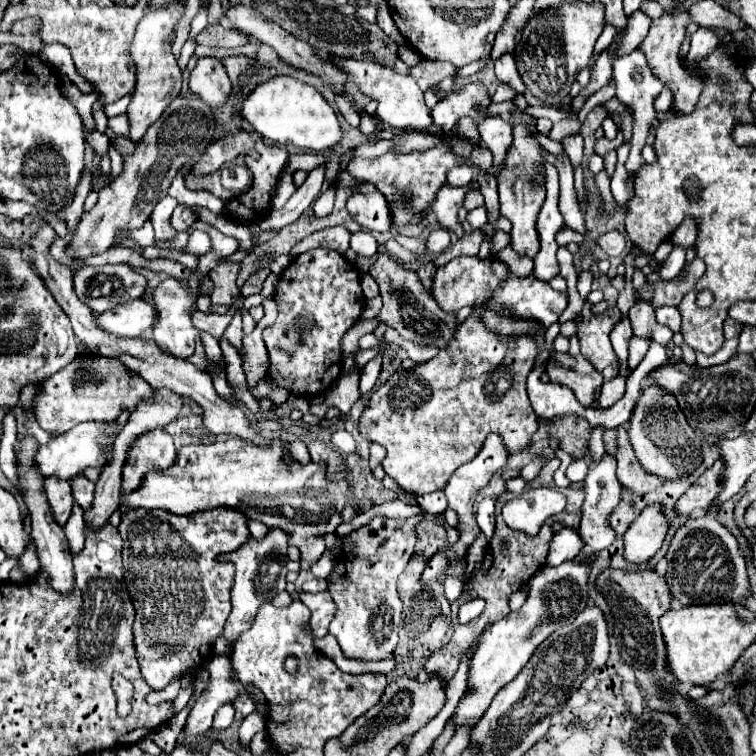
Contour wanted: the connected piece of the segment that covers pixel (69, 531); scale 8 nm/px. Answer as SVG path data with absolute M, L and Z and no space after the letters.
M73 506L71 518L65 524L65 534L69 540L71 554L79 554L85 544L85 522L83 522L83 508L81 506Z

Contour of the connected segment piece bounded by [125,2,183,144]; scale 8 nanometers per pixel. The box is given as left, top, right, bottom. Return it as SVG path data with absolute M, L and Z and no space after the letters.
M173 2L169 8L161 10L149 10L141 18L137 32L131 42L131 58L135 62L135 74L137 74L137 86L131 96L131 104L127 106L127 118L129 118L129 140L137 144L147 132L147 128L163 114L163 110L179 96L181 92L181 70L177 66L177 60L171 54L171 46L165 44L165 38L173 34L175 24L179 22L183 12L183 6L179 2Z

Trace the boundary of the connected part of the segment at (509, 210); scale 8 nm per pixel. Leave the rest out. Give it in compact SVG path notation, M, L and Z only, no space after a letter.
M513 124L513 144L507 152L507 160L505 160L505 168L503 172L497 176L497 184L499 184L499 202L501 202L501 216L509 218L513 228L511 228L511 246L523 254L523 256L529 256L533 258L537 252L539 252L539 234L537 234L537 214L543 206L543 200L545 200L545 176L543 176L543 170L537 170L537 164L543 162L543 156L541 156L541 146L539 142L531 136L531 130L529 128L523 128L523 124Z

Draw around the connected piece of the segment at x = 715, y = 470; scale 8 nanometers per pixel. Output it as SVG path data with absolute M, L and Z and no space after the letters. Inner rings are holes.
M717 460L699 480L693 484L675 504L675 514L689 516L697 508L707 508L713 498L719 494L719 474L723 470L723 462Z

